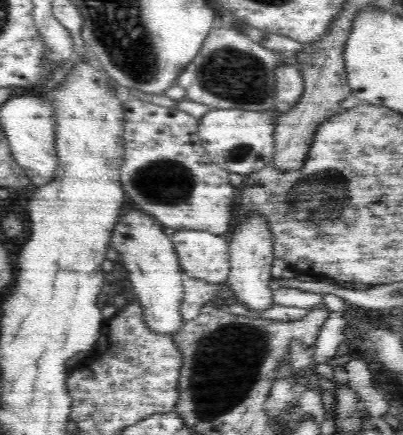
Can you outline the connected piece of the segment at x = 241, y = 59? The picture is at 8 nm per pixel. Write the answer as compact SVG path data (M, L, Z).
M214 27L210 29L199 53L176 77L175 83L187 92L186 100L204 103L211 109L241 108L243 111L265 112L269 99L277 99L274 71L281 64L298 67L294 54L269 50L241 31Z

